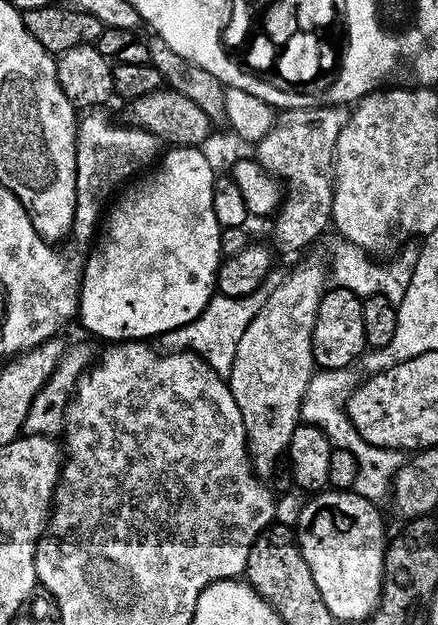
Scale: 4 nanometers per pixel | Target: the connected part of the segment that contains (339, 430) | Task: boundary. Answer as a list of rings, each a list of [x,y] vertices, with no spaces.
[[[344,367],[340,369],[320,369],[314,372],[309,379],[307,391],[301,401],[300,418],[303,422],[322,428],[333,447],[346,449],[354,454],[355,461],[360,469],[351,490],[372,502],[380,503],[384,497],[387,498],[394,476],[404,462],[404,455],[403,452],[394,450],[392,447],[374,446],[367,442],[358,433],[353,422],[350,421],[347,408],[343,403],[358,383],[358,378],[356,379],[353,371],[353,368]]]

